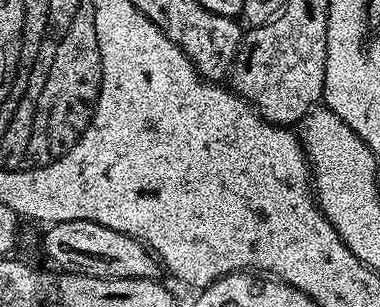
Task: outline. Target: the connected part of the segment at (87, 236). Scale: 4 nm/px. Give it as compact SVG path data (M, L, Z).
M60 221L45 228L42 251L66 275L105 279L158 279L160 264L141 239L133 239L96 221Z

